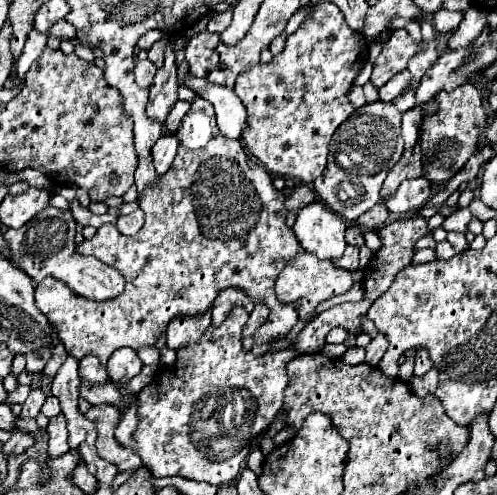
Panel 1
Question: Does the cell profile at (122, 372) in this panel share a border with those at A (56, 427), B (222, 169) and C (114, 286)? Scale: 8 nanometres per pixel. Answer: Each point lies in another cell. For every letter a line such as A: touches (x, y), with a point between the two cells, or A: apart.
A: apart
B: touches (120, 348)
C: apart

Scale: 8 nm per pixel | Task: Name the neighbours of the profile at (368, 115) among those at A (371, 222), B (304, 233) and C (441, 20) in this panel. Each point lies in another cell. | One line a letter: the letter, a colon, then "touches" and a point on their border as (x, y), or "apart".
A: touches (365, 211)
B: touches (333, 211)
C: apart

